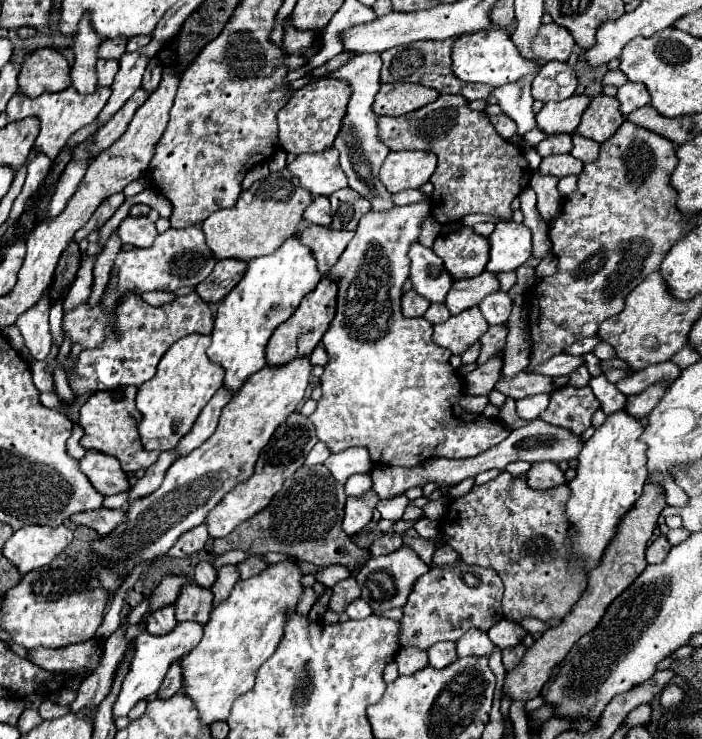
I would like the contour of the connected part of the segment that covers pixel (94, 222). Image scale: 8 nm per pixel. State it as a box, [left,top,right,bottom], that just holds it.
[74,193,122,241]

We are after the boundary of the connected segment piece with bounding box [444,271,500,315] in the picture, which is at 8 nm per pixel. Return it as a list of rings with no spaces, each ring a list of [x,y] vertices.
[[[484,271],[478,277],[454,281],[450,291],[448,291],[448,295],[446,295],[444,305],[448,307],[448,311],[452,315],[458,315],[464,309],[476,307],[478,301],[482,301],[482,297],[486,297],[486,295],[498,291],[498,289],[500,289],[500,285],[496,281],[496,275]]]

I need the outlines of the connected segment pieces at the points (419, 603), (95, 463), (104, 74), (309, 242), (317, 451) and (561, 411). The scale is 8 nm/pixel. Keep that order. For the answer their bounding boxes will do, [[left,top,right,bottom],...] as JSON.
[[400,563,504,649],[80,451,130,495],[96,59,118,87],[300,225,354,275],[306,441,330,465],[540,385,600,435]]

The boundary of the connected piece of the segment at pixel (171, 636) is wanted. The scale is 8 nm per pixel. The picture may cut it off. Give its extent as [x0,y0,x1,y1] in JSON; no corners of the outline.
[114,621,204,719]

